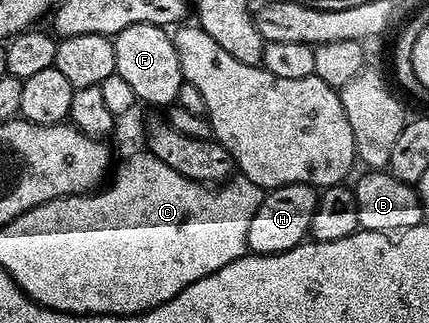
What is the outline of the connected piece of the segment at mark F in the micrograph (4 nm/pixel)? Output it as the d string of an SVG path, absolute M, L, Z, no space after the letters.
M131 25L115 36L113 48L117 66L115 74L123 77L123 81L127 81L131 89L135 89L138 101L162 109L176 104L179 85L183 80L179 57L175 53L175 45L166 28L155 25Z

